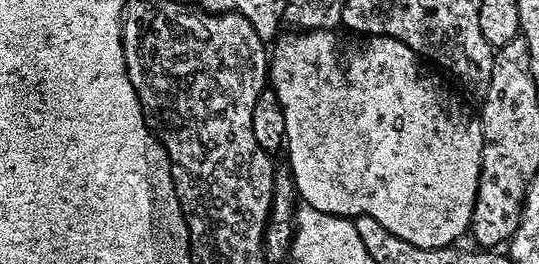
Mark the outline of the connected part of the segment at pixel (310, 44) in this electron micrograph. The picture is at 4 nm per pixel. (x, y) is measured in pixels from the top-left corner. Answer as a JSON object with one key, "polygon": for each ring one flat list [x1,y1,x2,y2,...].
{"polygon":[[332,29,322,31,301,31,281,34,275,40,276,48,271,48,268,64,270,89,278,97,282,105,282,117,286,117,286,133,284,141,288,151,288,163,292,180,296,182,297,196,303,202,318,209,322,213,355,217,365,215,374,217,378,225,386,225,390,233,402,237,402,241,410,241,410,245,419,247,451,247,472,225,472,210,478,189,480,176,480,158,484,148,484,130,480,128,480,120,464,108,464,103,444,84,445,76,437,73,416,52,411,51,402,41,389,35,366,35,357,38,357,43,347,43,336,36]]}

